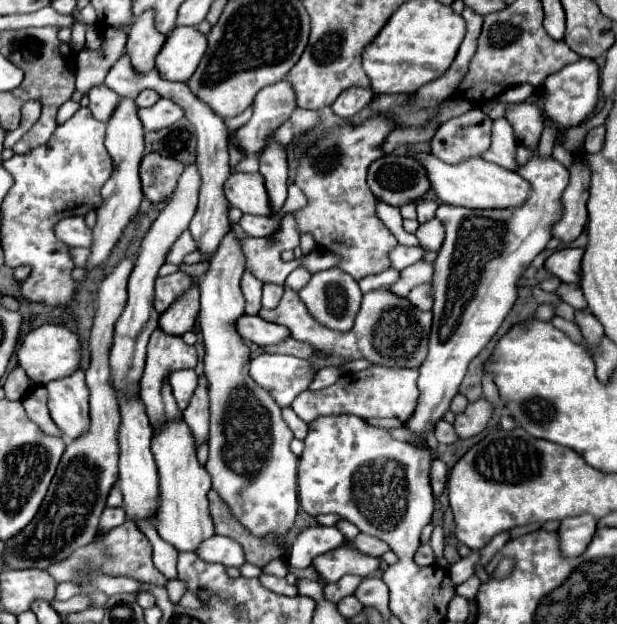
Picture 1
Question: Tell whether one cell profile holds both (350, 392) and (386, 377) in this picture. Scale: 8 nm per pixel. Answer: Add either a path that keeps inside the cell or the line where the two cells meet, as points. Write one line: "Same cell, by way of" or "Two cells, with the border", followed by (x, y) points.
Same cell, by way of (368, 383)

